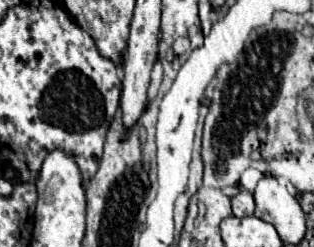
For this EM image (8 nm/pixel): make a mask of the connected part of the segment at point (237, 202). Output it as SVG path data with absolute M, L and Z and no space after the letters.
M239 186L239 192L231 198L231 206L233 206L233 214L237 218L243 216L251 216L255 210L255 200L251 196L251 192L247 192L243 186Z

